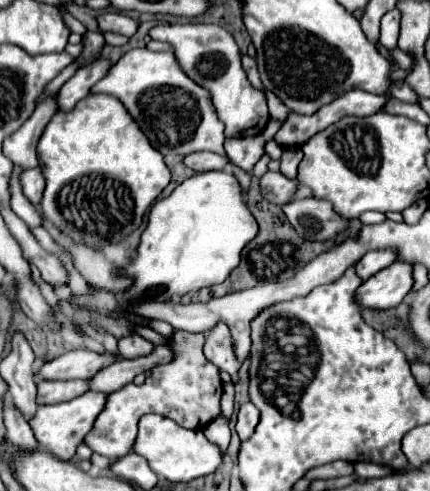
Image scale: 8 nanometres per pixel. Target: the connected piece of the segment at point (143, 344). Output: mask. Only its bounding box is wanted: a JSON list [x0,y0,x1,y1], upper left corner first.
[119,334,153,358]

